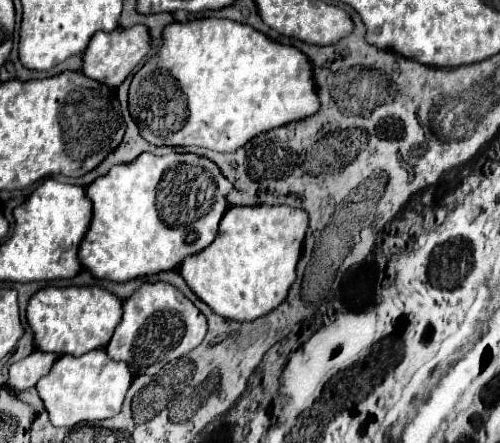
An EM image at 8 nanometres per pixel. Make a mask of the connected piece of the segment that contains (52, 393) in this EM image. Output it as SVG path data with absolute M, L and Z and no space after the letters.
M91 350L83 356L59 356L51 372L37 382L39 398L49 412L53 426L75 426L79 422L95 422L115 416L121 410L125 392L131 386L131 372L127 364L109 360L105 350Z

